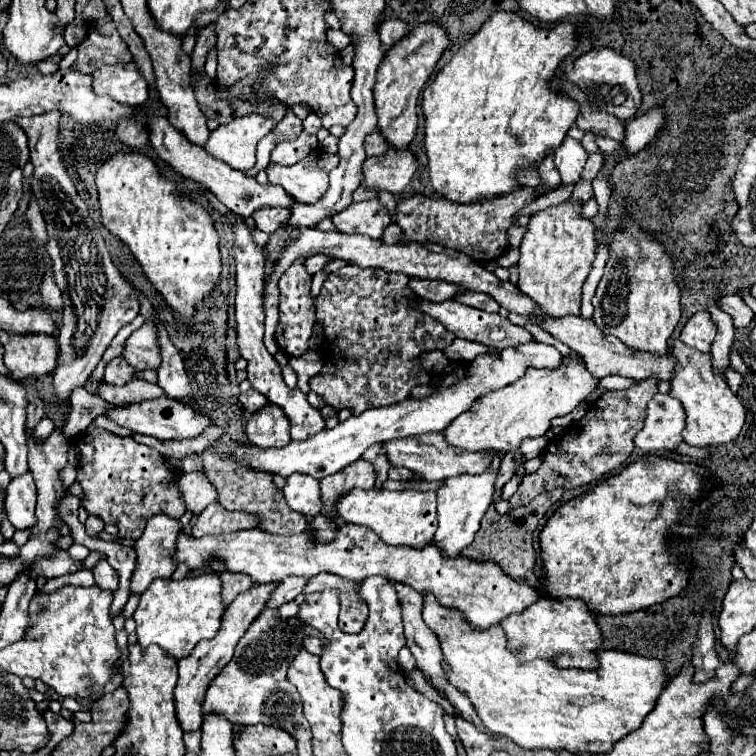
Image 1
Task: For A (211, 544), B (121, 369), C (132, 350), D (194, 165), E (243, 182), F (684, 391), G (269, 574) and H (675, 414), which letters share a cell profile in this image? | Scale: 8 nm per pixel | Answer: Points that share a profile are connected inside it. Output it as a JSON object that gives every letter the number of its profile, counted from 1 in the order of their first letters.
{"A":1,"B":2,"C":3,"D":4,"E":4,"F":5,"G":1,"H":6}

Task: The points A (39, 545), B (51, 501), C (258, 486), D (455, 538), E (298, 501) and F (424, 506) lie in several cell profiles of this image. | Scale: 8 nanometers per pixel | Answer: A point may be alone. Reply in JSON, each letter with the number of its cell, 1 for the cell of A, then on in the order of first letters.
{"A":1,"B":1,"C":2,"D":3,"E":4,"F":5}

